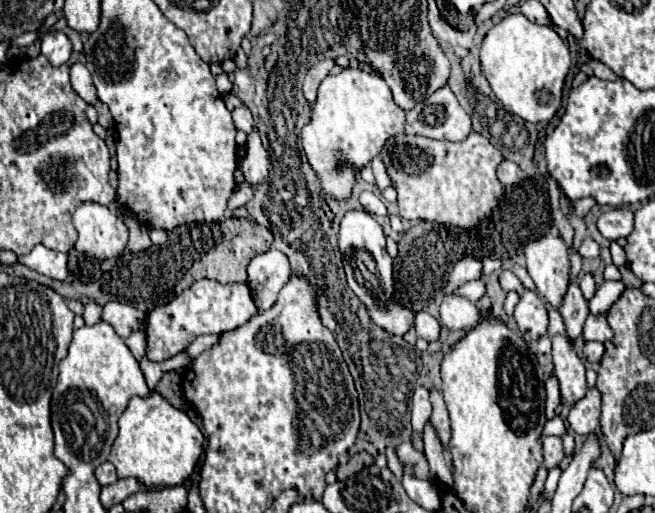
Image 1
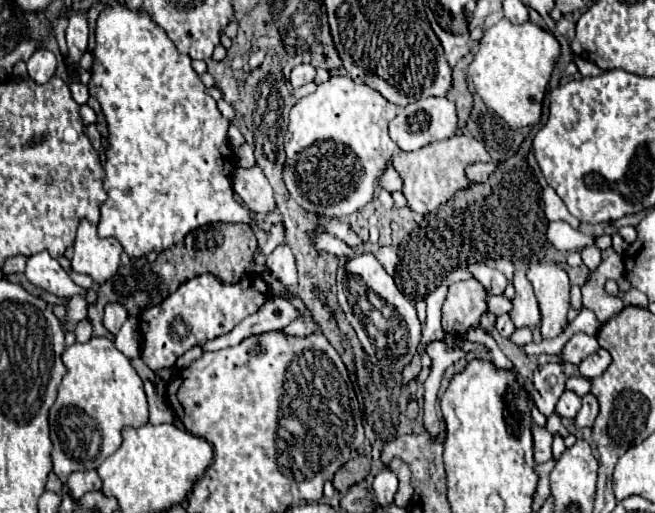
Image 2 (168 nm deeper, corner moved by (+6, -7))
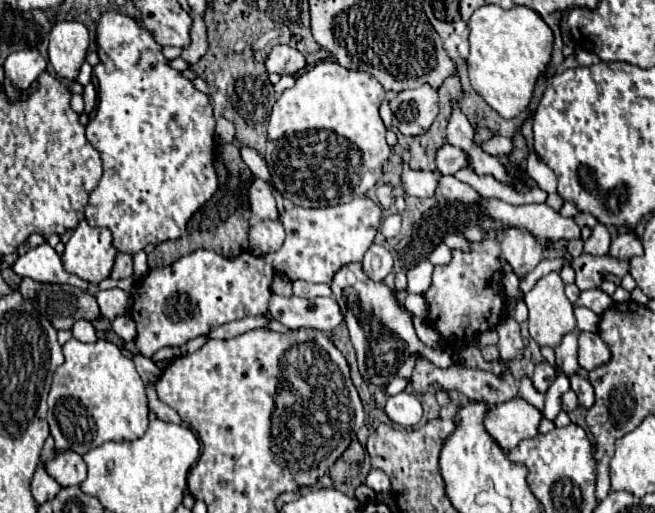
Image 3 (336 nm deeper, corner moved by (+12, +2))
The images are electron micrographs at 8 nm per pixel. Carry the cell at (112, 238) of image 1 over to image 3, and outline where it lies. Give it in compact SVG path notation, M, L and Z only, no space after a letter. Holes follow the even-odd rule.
M82 220L66 242L62 264L66 272L98 286L110 276L114 258L116 250L112 246L110 232L106 228L92 228L86 220Z

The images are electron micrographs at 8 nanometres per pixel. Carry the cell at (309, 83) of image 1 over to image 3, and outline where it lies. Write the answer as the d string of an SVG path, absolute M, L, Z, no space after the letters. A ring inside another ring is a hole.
M278 44L276 48L272 48L272 52L268 52L268 60L266 60L266 70L268 72L276 72L276 74L296 74L306 66L304 56L290 46L282 46Z

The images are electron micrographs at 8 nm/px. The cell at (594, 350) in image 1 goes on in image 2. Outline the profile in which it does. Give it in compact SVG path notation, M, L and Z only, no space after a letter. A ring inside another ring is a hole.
M598 349L596 353L592 353L592 355L588 355L578 367L580 367L580 373L584 375L584 377L588 377L588 379L594 379L594 377L598 377L600 373L604 373L606 371L606 367L610 365L610 353L606 351L606 349Z

